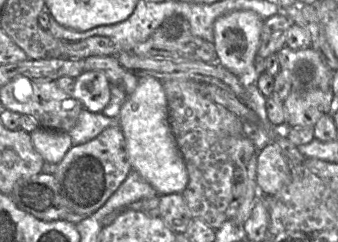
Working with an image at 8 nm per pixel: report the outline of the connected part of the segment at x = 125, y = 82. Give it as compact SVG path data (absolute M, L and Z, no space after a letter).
M89 56L84 59L84 71L103 72L111 85L122 87L127 96L131 95L139 82L139 78L123 68L116 56Z

